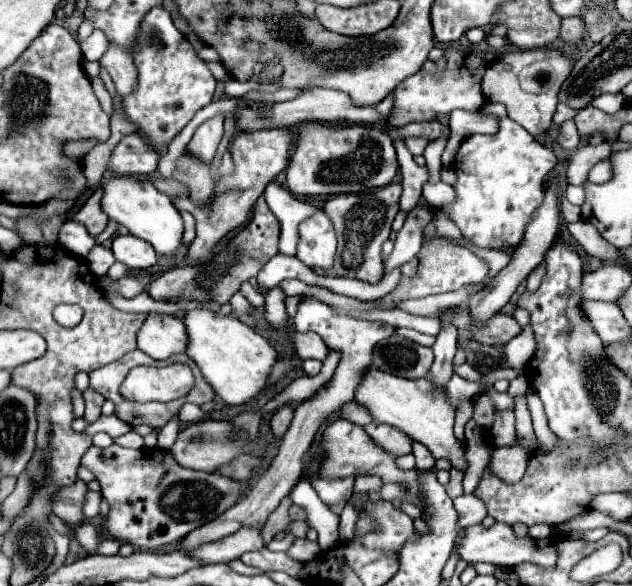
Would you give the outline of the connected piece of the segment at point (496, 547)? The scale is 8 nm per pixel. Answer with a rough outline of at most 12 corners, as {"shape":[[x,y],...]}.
{"shape":[[505,523],[463,529],[459,559],[555,567],[559,535],[517,539]]}

